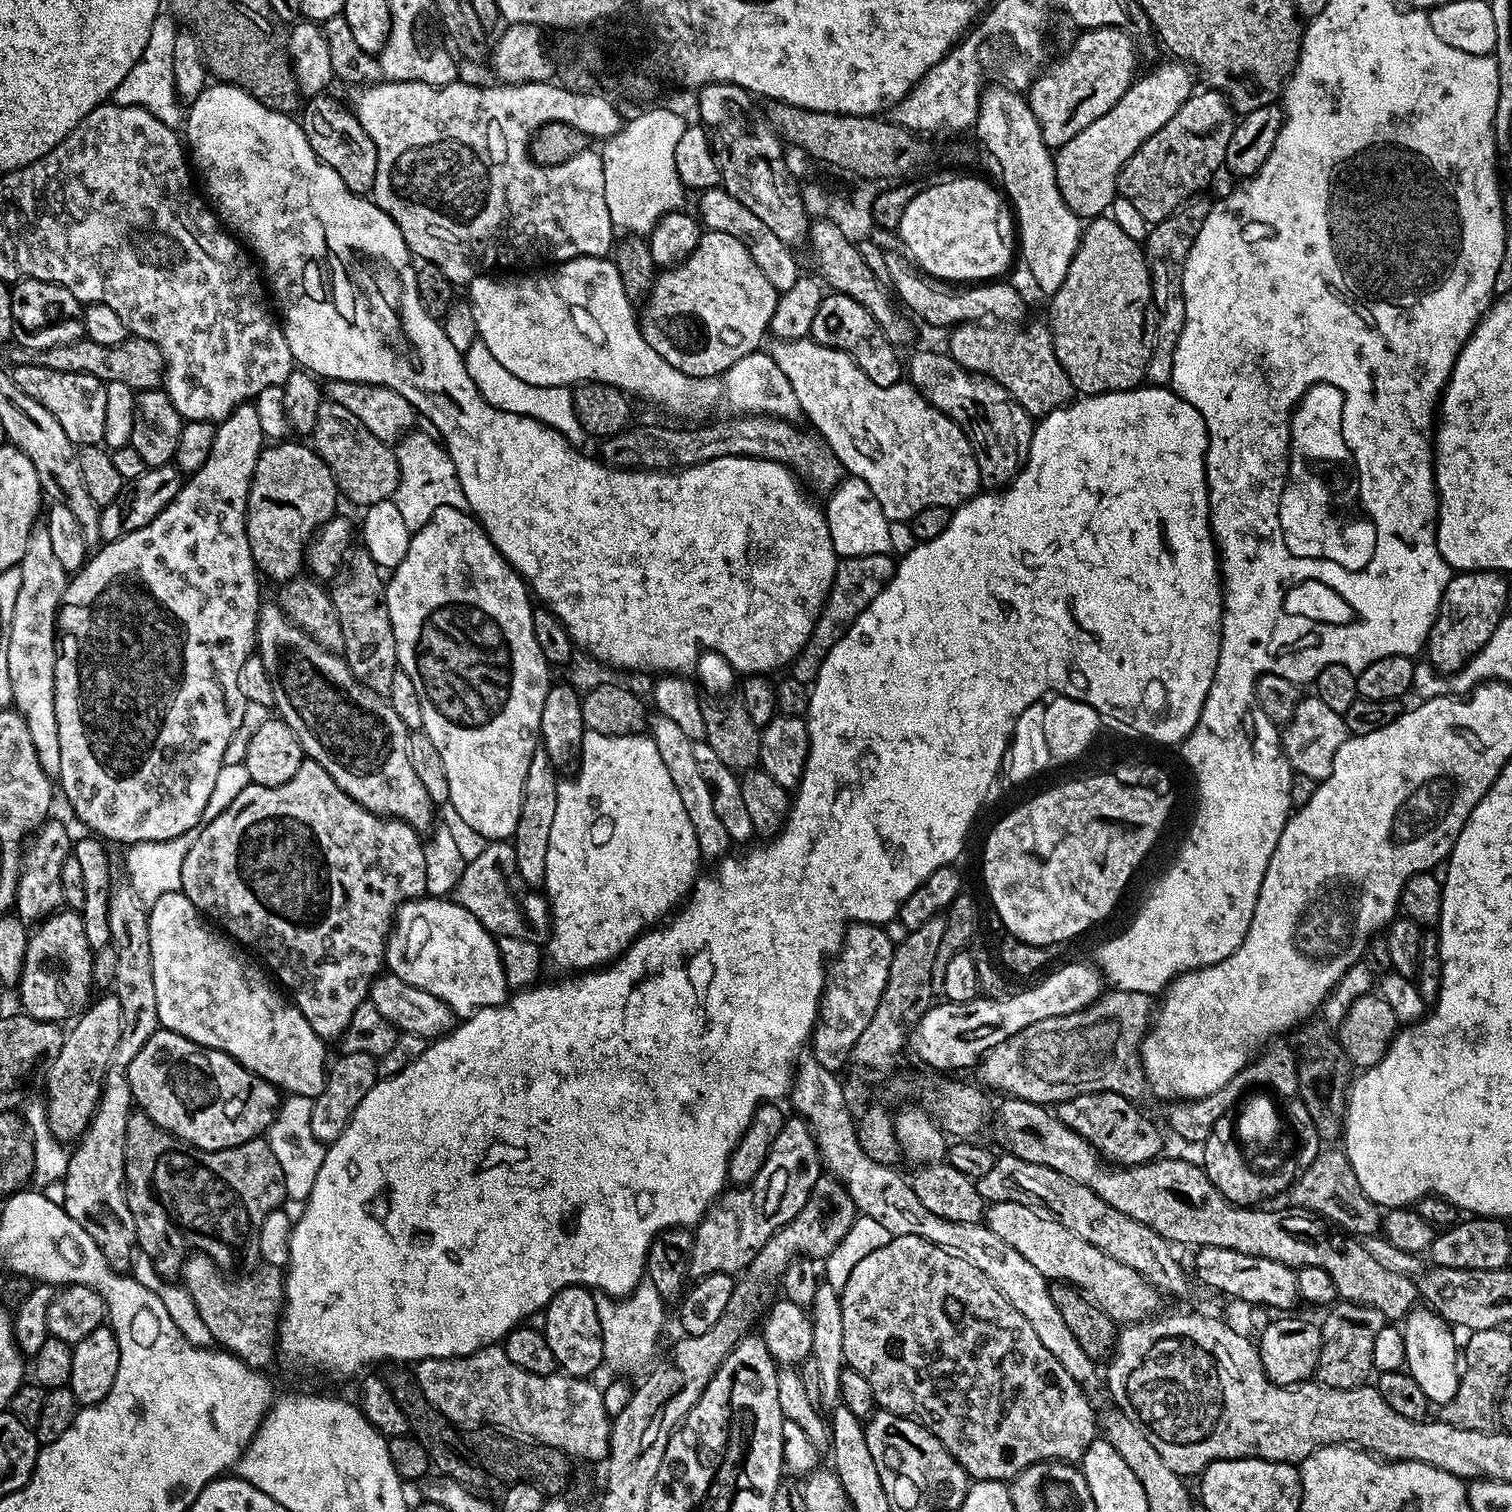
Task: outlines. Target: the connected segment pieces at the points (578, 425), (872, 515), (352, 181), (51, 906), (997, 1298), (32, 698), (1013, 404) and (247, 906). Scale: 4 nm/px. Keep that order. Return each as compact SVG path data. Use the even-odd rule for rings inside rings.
M473 342L469 346L468 352L466 348L464 365L468 367L468 373L474 386L478 386L482 398L486 398L486 402L490 402L492 408L534 418L546 427L561 432L571 444L583 445L586 433L582 422L578 422L578 414L574 410L571 387L530 386L530 382L522 382L522 378L514 378L514 374L510 374L510 370L506 370L506 366L502 366L502 362L498 362L498 358L494 358L494 354L490 354L490 350L486 350L486 346L479 342Z
M851 474L845 475L827 500L824 517L830 530L830 542L834 546L837 557L893 551L892 525L886 514L882 514L882 506L878 506L878 498L874 498L874 490L870 490L870 486L862 482L862 478Z
M329 94L311 97L302 108L302 127L314 154L323 164L330 166L352 192L371 193L378 170L378 154L370 134L362 130L362 122L347 103L339 104Z
M54 819L45 820L31 834L23 849L14 912L28 926L39 924L53 912L61 911L65 907L62 890L62 862L66 862L66 858L73 855L74 836L68 833L68 828L62 821Z
M893 1236L886 1246L874 1250L863 1258L850 1273L846 1286L840 1292L842 1302L842 1346L844 1347L844 1363L847 1367L858 1370L866 1382L870 1382L870 1390L874 1390L874 1398L877 1405L883 1411L893 1412L907 1420L913 1420L922 1425L938 1442L942 1442L945 1450L963 1466L973 1481L977 1480L1001 1480L1011 1482L1015 1476L1026 1466L1037 1464L1043 1460L1062 1460L1065 1462L1083 1461L1088 1447L1098 1436L1098 1412L1092 1409L1089 1393L1080 1387L1070 1374L1042 1346L1038 1334L1034 1334L1030 1322L998 1294L996 1287L989 1282L982 1270L970 1266L966 1258L956 1256L948 1252L942 1246L934 1246L934 1242L926 1242L926 1238L914 1238L913 1236Z
M37 523L26 542L26 554L22 554L19 566L22 570L22 586L19 587L18 598L15 599L14 616L6 629L8 643L4 648L7 665L10 670L11 689L15 711L22 714L26 722L26 730L30 730L30 739L34 742L34 754L38 754L38 762L48 777L59 777L62 770L62 749L58 743L58 718L54 715L54 666L56 665L56 615L60 613L60 599L66 590L70 574L62 570L58 557L54 554L50 543L50 530L47 523Z
M940 352L914 353L906 360L907 379L913 388L923 392L935 408L943 410L968 435L972 453L978 462L981 489L1006 488L1028 459L1033 417L1022 410L1020 403L1006 389L998 386L998 382L975 372L967 372L951 356Z
M306 758L300 763L298 774L294 774L290 782L283 782L278 786L262 786L250 782L246 790L242 790L242 794L238 794L238 798L234 798L234 802L230 802L226 810L222 810L222 814L207 821L193 835L192 845L186 854L186 862L182 862L180 891L186 898L190 898L193 906L205 917L216 916L215 923L237 945L245 949L253 948L257 952L255 955L271 969L274 976L276 971L275 979L279 987L287 993L292 1003L296 1005L296 1009L304 1015L306 1022L310 1022L310 1030L314 1030L314 1034L318 1034L321 1040L331 1042L332 1039L335 1041L343 1036L346 1026L350 1024L350 1018L354 1016L354 1010L358 1010L358 1006L369 999L372 981L381 975L385 967L384 946L388 943L388 933L392 931L394 917L400 905L406 900L421 899L427 893L424 847L421 833L406 821L376 815L365 806L359 805L354 798L339 788L334 778L330 778L330 774L322 770L322 766L318 766L318 762Z

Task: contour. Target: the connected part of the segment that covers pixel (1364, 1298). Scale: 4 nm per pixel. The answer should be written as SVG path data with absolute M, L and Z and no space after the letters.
M1004 1098L1000 1104L1000 1109L995 1109L994 1124L1000 1127L1000 1136L1004 1139L1004 1144L1011 1155L1022 1158L1026 1162L1034 1162L1038 1166L1046 1166L1050 1170L1058 1170L1058 1174L1062 1174L1066 1178L1070 1178L1070 1182L1078 1182L1082 1186L1086 1186L1090 1190L1094 1190L1094 1194L1098 1194L1098 1198L1102 1198L1102 1202L1106 1202L1110 1206L1114 1206L1114 1210L1118 1210L1122 1214L1126 1214L1130 1218L1134 1218L1138 1222L1142 1222L1146 1226L1150 1226L1157 1232L1164 1240L1171 1242L1173 1245L1179 1244L1196 1244L1195 1246L1218 1246L1226 1250L1238 1250L1238 1254L1250 1254L1251 1256L1261 1256L1262 1258L1270 1258L1274 1262L1282 1262L1288 1268L1293 1270L1298 1268L1305 1268L1306 1266L1318 1266L1322 1270L1326 1270L1330 1278L1333 1279L1334 1286L1336 1287L1337 1297L1341 1301L1348 1301L1351 1304L1361 1304L1374 1311L1380 1311L1384 1315L1385 1321L1400 1322L1403 1321L1405 1316L1413 1310L1414 1305L1418 1300L1418 1284L1411 1275L1403 1272L1395 1272L1394 1270L1386 1270L1383 1259L1371 1256L1366 1249L1363 1248L1359 1239L1353 1238L1351 1235L1345 1234L1340 1230L1333 1230L1330 1227L1329 1221L1307 1211L1307 1210L1287 1210L1288 1212L1263 1212L1265 1209L1260 1206L1253 1206L1251 1208L1240 1208L1237 1204L1231 1204L1226 1198L1222 1198L1222 1194L1218 1194L1218 1190L1210 1182L1210 1178L1204 1172L1203 1167L1199 1163L1191 1164L1188 1160L1164 1160L1165 1158L1157 1158L1150 1164L1136 1164L1133 1168L1126 1168L1123 1166L1109 1166L1102 1159L1099 1152L1092 1148L1086 1138L1082 1138L1074 1130L1070 1130L1070 1126L1065 1124L1057 1118L1045 1105L1035 1104L1029 1100L1017 1100L1015 1098Z

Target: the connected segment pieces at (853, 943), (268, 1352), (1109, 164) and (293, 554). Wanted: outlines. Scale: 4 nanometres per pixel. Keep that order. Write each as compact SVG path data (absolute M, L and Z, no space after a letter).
M853 924L845 931L840 951L826 968L820 1012L810 1037L811 1055L822 1062L826 1070L839 1073L840 1067L849 1063L858 1034L862 1034L870 1018L874 1018L874 1010L878 1010L878 1002L882 1002L882 990L886 990L886 978L890 978L893 947L879 924Z
M189 1255L182 1269L184 1288L194 1302L198 1314L202 1314L202 1322L206 1322L206 1330L210 1330L213 1341L221 1349L231 1352L250 1368L267 1369L266 1366L271 1362L272 1355L275 1357L278 1352L278 1325L282 1319L284 1306L284 1272L278 1266L260 1262L255 1265L257 1268L253 1272L248 1272L245 1276L236 1276L231 1280L230 1277L220 1273L220 1268L215 1262L217 1261L211 1255Z
M1183 62L1160 64L1153 72L1148 72L1133 80L1126 94L1102 118L1094 118L1086 130L1078 130L1070 142L1055 149L1058 190L1065 199L1066 206L1079 218L1095 218L1105 215L1111 209L1113 200L1118 195L1116 183L1120 177L1122 166L1178 110L1194 95L1192 88L1193 73L1189 65Z
M272 442L260 453L248 491L248 541L257 569L265 577L283 582L301 575L306 564L308 541L330 517L337 515L338 489L330 474L330 466L322 462L315 448L304 444Z

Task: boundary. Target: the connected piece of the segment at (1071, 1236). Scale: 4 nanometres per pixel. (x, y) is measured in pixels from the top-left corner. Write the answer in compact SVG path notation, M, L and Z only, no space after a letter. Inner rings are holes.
M1018 1202L989 1203L984 1210L983 1223L994 1230L998 1238L1014 1246L1014 1250L1018 1250L1018 1254L1022 1254L1030 1266L1038 1269L1038 1274L1050 1282L1073 1284L1090 1302L1094 1302L1094 1306L1101 1308L1110 1319L1116 1321L1117 1325L1138 1324L1155 1317L1161 1311L1161 1293L1142 1274L1130 1270L1130 1266L1122 1266L1122 1262L1098 1250L1098 1246L1090 1246L1090 1242L1078 1238L1074 1230L1066 1230L1066 1226L1041 1212L1030 1210Z

